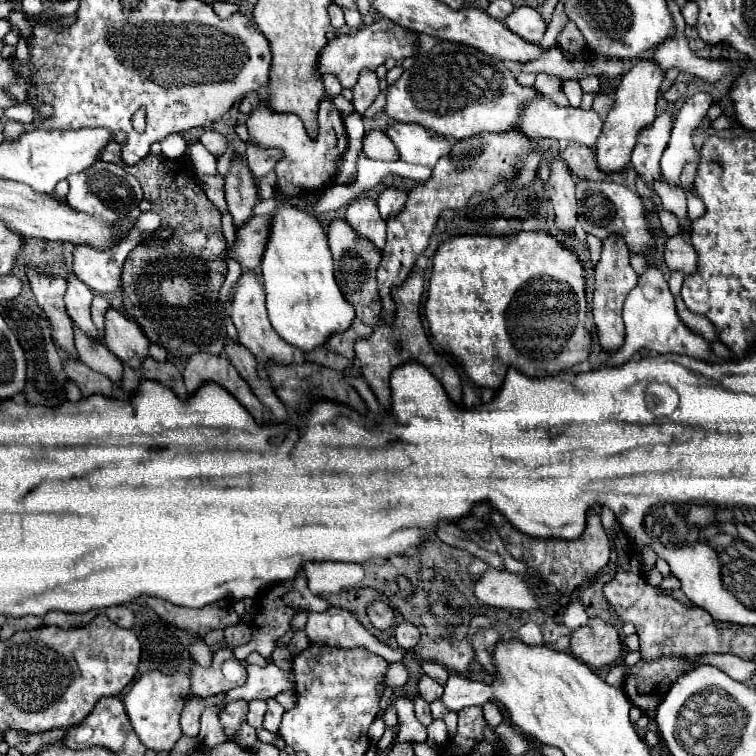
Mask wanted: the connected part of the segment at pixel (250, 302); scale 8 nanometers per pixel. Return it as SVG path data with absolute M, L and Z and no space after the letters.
M244 271L238 281L236 281L236 291L234 291L234 301L230 305L230 317L236 325L238 331L238 341L248 347L254 357L258 359L260 367L266 367L266 361L272 359L276 363L292 363L292 353L294 347L290 343L286 343L270 325L268 313L266 313L266 305L264 305L264 287L260 283L260 277L252 271Z

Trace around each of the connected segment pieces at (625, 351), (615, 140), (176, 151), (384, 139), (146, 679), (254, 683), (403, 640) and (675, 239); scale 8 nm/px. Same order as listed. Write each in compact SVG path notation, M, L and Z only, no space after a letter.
M650 263L646 271L638 277L636 287L630 291L624 303L624 325L626 325L626 339L624 345L616 351L616 355L608 361L610 365L620 365L628 361L638 349L650 349L656 353L682 353L696 359L710 359L710 343L700 335L692 333L676 315L674 297L668 289L664 273L658 265Z
M654 59L636 61L632 69L620 79L620 85L616 87L614 93L614 107L604 119L602 135L596 141L596 157L598 157L598 167L602 171L606 173L622 171L630 163L630 155L636 145L638 131L650 125L656 117L656 99L662 81L664 81L664 69Z
M170 135L162 141L162 155L168 157L168 159L178 159L184 155L186 151L186 141L182 135Z
M380 129L370 131L364 137L364 151L368 159L382 159L382 161L392 161L398 159L398 149L394 147L394 143L390 141L390 137L386 133L382 133Z
M160 671L144 673L132 689L124 695L124 707L128 719L140 737L140 741L154 751L172 751L176 741L182 735L180 729L180 713L184 707L184 699L190 693L190 679L188 675L164 675Z
M272 661L266 667L258 665L248 665L248 679L244 685L234 687L226 693L226 701L236 701L236 699L270 699L276 697L280 691L294 689L294 677L292 671L282 671L276 667Z
M402 621L402 623L398 623L396 629L394 629L394 637L396 637L396 643L398 643L402 649L410 651L410 649L414 649L414 647L418 645L418 641L420 641L420 631L418 631L416 625L412 625L412 623L408 623L408 621Z
M678 233L678 235L672 235L666 239L666 251L664 251L664 259L666 259L666 265L674 271L682 271L684 275L692 273L694 271L694 265L696 265L696 253L694 253L694 247L686 243L684 235Z

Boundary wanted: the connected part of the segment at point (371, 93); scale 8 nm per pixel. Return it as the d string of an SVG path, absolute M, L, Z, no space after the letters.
M364 69L358 77L358 83L354 85L354 99L352 99L352 105L356 109L356 113L364 115L364 111L374 103L374 99L378 97L380 93L380 87L378 87L378 77L374 71L370 69Z

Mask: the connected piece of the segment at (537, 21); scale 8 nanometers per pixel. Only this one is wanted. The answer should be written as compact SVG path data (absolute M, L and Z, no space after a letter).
M526 5L514 9L504 23L506 27L510 27L510 31L532 43L540 43L546 31L546 21L542 19L542 15L534 7L526 7Z

